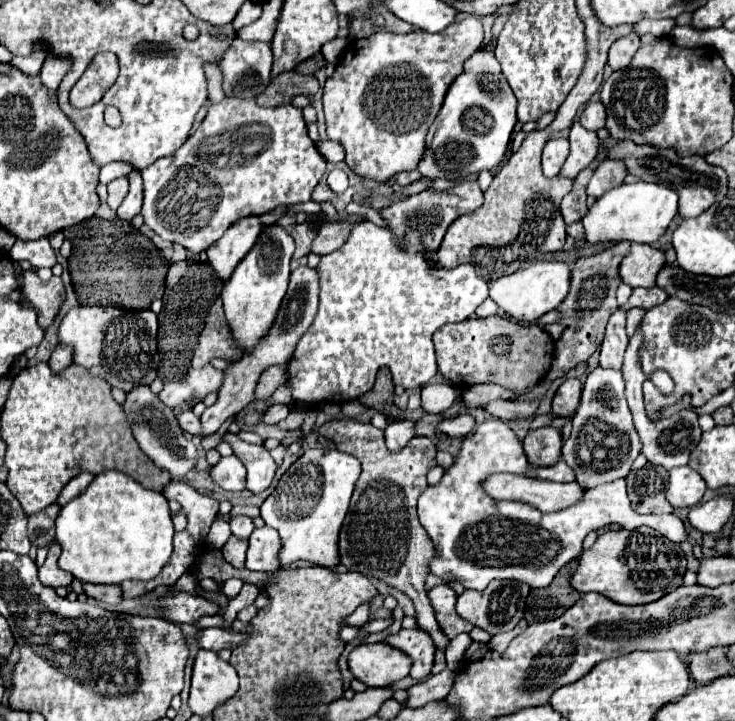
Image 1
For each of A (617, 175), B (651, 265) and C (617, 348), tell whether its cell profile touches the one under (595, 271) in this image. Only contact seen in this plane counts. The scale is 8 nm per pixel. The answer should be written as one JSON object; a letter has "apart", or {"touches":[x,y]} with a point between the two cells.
{"A":"apart","B":{"touches":[621,261]},"C":{"touches":[606,326]}}

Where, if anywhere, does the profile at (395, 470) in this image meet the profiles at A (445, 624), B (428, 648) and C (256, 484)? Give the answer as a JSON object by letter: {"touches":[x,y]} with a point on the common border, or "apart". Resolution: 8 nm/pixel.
{"A":{"touches":[434,617]},"B":{"touches":[430,636]},"C":"apart"}

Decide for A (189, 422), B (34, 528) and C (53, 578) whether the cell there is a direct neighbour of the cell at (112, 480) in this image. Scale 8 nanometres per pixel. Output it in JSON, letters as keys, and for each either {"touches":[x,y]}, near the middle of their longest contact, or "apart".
{"A":"apart","B":{"touches":[55,523]},"C":{"touches":[58,560]}}

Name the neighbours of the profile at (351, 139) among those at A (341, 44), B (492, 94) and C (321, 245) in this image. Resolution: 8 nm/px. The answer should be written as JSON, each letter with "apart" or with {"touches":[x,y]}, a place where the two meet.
{"A":{"touches":[344,52]},"B":{"touches":[442,104]},"C":"apart"}

